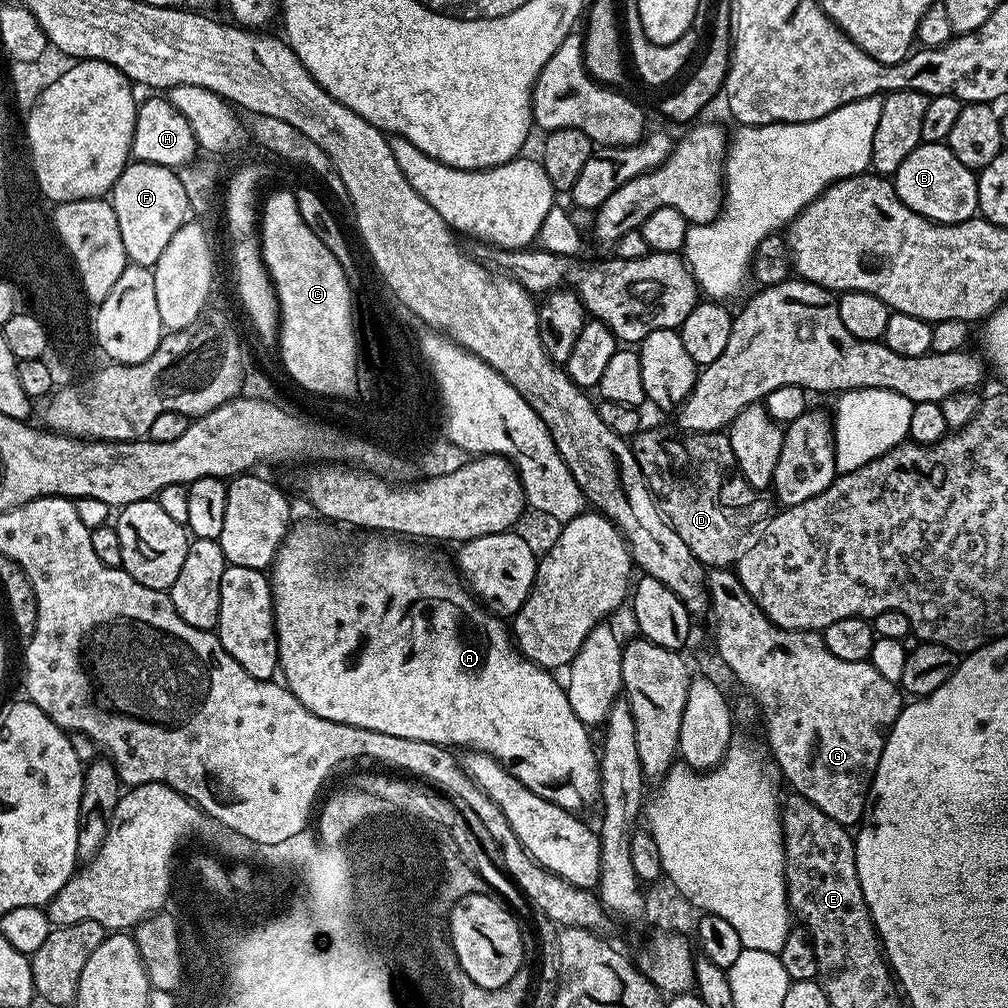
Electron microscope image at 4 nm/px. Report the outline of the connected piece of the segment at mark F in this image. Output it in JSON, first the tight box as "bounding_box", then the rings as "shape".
{"bounding_box":[110,160,190,268],"shape":[[[141,160],[130,162],[122,170],[118,182],[110,193],[114,215],[118,217],[118,231],[122,233],[122,246],[129,261],[143,268],[152,268],[170,238],[190,220],[190,209],[185,187],[176,170]]]}

